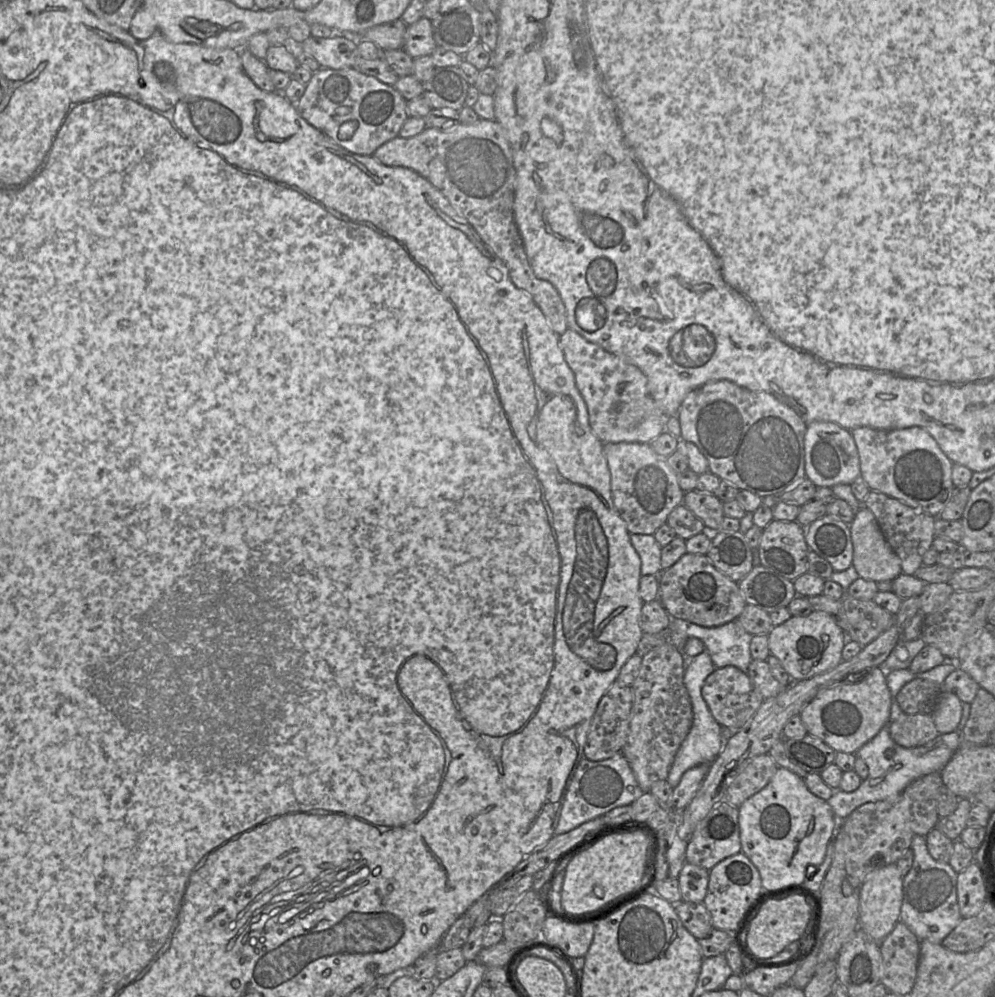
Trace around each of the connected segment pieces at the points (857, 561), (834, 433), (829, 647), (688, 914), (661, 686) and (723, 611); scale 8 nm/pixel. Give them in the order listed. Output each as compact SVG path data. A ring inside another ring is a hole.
M860 506L850 525L852 566L860 578L893 581L902 572L901 560L886 541L879 524L866 506Z
M835 422L809 423L805 433L805 473L817 487L851 484L860 475L860 458L851 431Z
M814 610L807 616L792 616L768 633L770 654L781 662L793 681L809 679L836 667L843 661L842 650L846 641L844 631L830 614Z
M679 901L672 903L683 926L697 939L703 939L713 929L711 916L703 902Z
M670 642L651 649L643 653L638 675L631 686L630 732L621 753L642 792L649 792L657 781L667 780L675 754L692 725L692 703L684 685L686 659L683 652Z
M686 552L673 566L661 571L658 579L658 599L670 618L704 627L721 626L736 620L747 605L738 582L720 572L707 555Z

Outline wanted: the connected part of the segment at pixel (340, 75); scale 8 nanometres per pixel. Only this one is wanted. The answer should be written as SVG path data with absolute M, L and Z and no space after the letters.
M320 68L313 72L300 100L295 104L299 114L313 127L323 132L347 151L363 156L372 156L377 148L399 136L407 120L407 100L393 86L353 68Z

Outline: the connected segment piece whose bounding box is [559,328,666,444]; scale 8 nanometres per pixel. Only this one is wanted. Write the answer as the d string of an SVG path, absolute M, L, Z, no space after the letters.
M568 328L559 335L559 339L564 358L574 374L576 387L585 402L590 428L602 443L650 443L665 430L666 417L651 397L648 380L640 368L586 340L573 329Z

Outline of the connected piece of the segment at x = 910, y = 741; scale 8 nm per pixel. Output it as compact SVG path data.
M903 714L890 727L890 737L904 748L923 746L938 735L932 714Z

